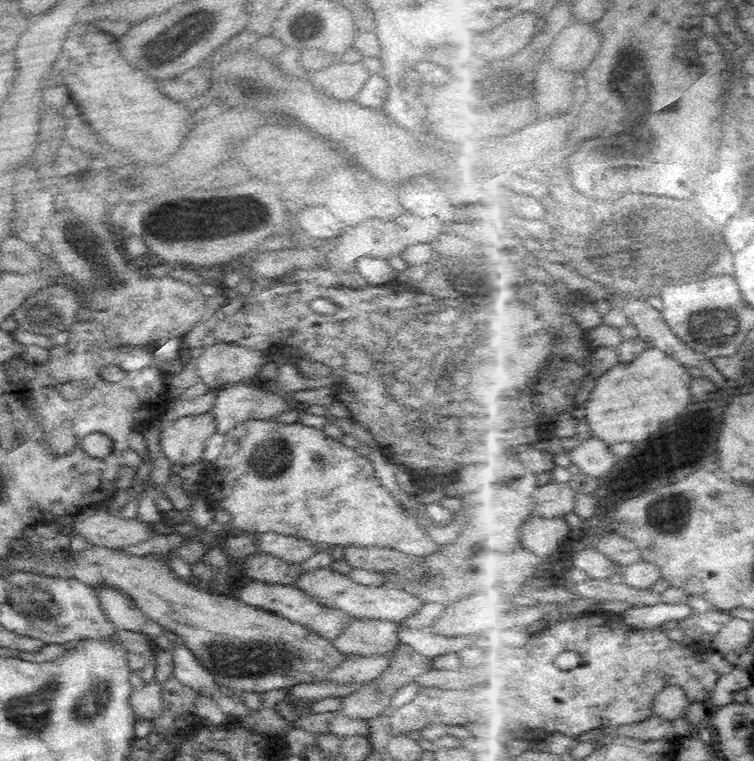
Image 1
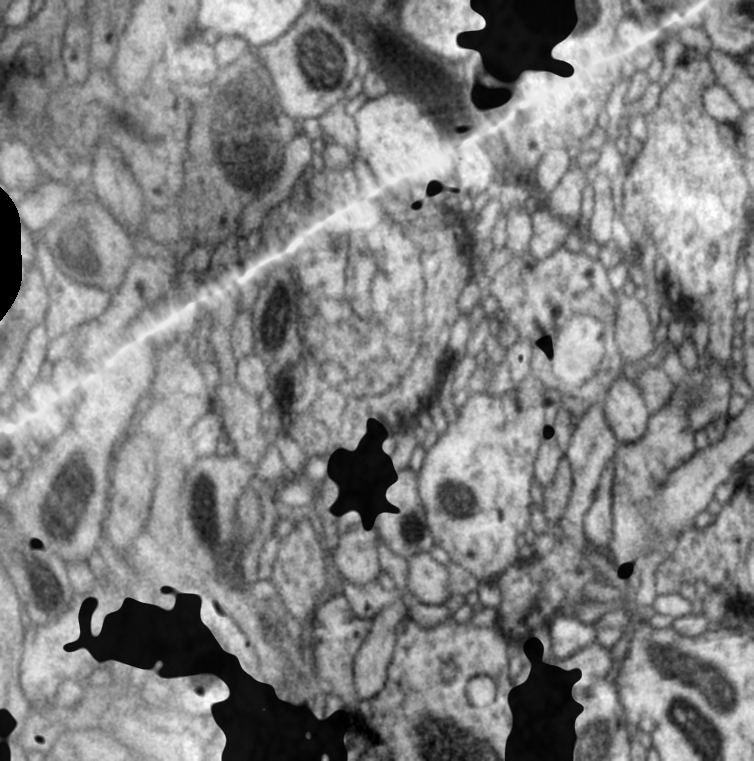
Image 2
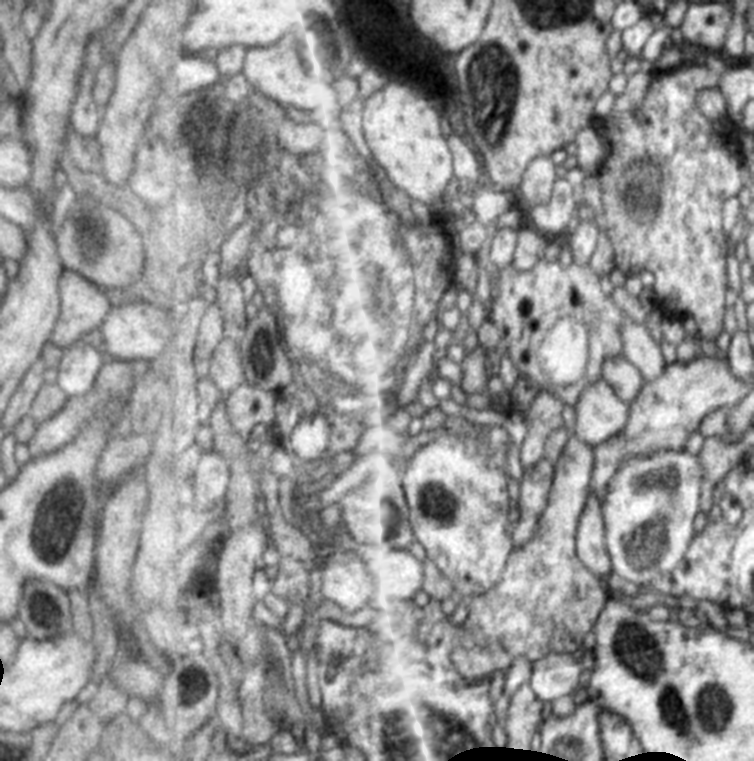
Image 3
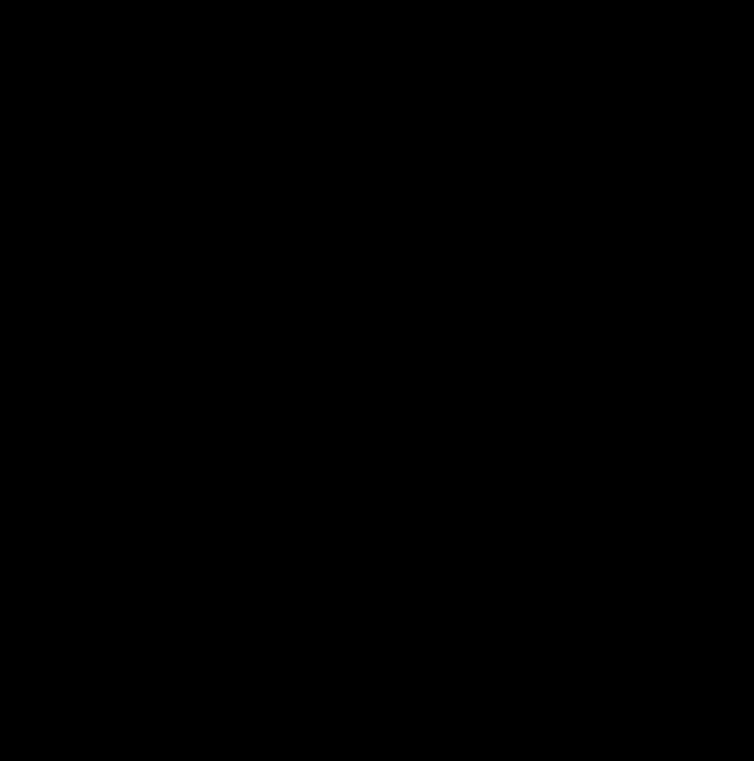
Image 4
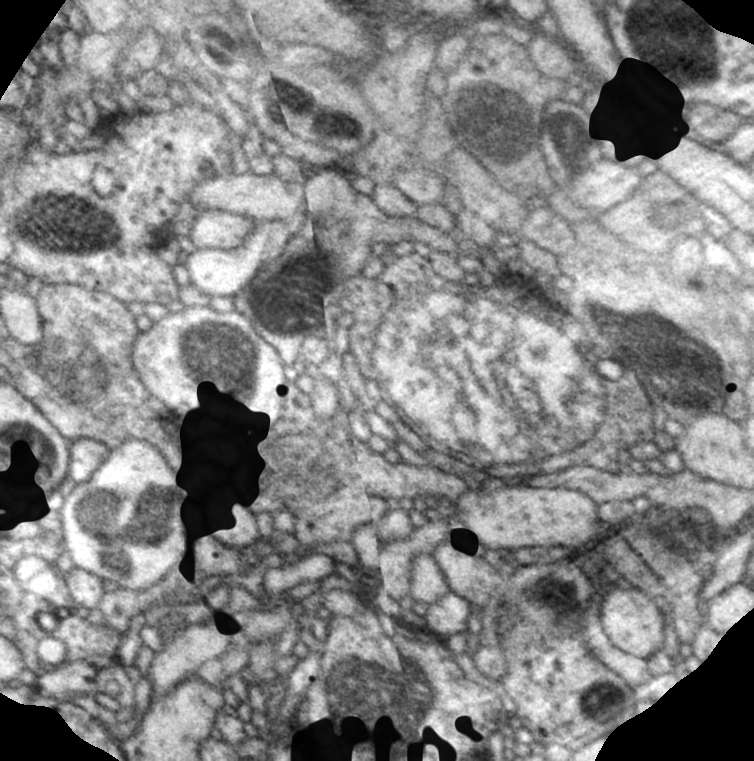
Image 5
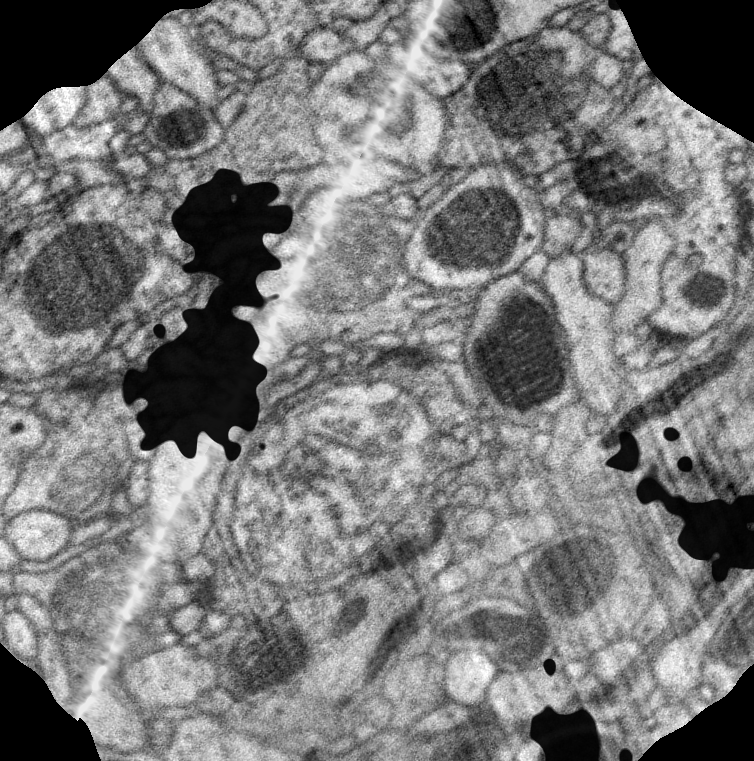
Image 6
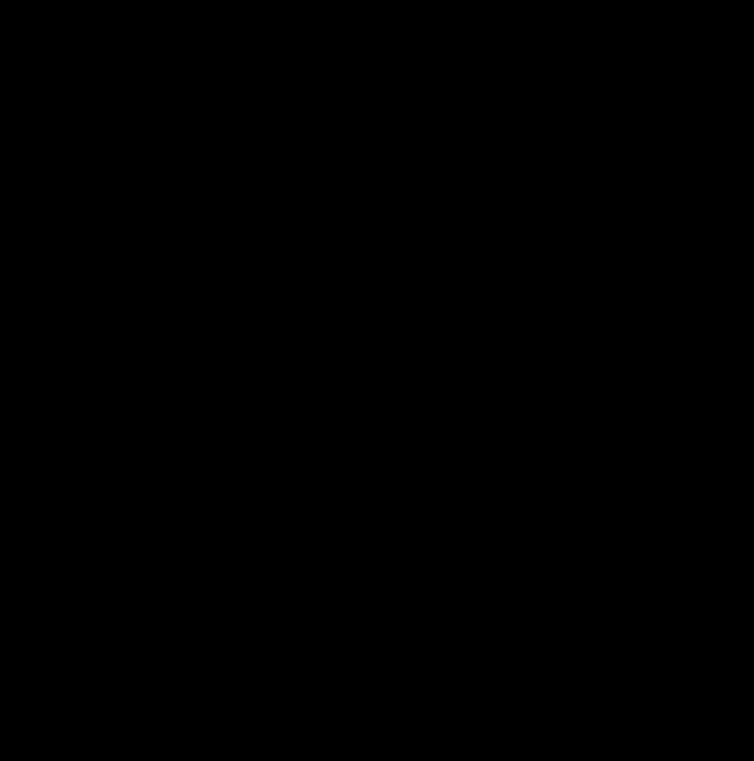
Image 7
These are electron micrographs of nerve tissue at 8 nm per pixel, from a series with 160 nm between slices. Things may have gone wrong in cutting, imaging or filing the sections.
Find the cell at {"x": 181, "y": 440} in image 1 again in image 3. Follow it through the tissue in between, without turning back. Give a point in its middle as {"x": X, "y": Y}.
{"x": 396, "y": 574}

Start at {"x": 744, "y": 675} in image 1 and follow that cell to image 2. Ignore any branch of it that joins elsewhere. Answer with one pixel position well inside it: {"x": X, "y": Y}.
{"x": 746, "y": 91}

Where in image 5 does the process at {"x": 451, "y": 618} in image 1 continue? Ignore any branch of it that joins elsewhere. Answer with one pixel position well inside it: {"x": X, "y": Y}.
{"x": 181, "y": 658}

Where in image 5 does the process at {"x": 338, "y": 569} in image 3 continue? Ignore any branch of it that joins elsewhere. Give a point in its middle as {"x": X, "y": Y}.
{"x": 224, "y": 232}

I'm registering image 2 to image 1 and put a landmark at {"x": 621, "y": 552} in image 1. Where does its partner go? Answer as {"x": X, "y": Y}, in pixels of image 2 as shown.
{"x": 570, "y": 144}

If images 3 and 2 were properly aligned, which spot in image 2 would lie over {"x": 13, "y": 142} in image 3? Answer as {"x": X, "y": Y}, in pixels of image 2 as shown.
{"x": 4, "y": 139}

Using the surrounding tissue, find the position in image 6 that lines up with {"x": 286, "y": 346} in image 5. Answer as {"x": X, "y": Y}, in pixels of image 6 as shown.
{"x": 461, "y": 302}

